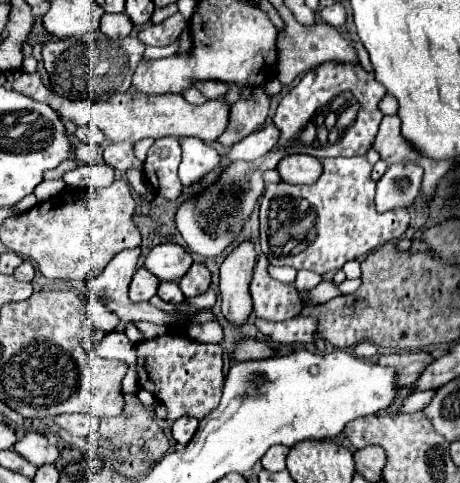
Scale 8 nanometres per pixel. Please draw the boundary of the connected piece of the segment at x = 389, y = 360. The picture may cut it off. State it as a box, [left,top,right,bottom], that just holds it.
[378,350,432,390]

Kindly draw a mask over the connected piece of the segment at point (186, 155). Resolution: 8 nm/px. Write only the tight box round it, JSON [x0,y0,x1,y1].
[178,138,220,186]

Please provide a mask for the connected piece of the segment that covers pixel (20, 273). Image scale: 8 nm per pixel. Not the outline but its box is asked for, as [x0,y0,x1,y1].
[14,260,34,282]

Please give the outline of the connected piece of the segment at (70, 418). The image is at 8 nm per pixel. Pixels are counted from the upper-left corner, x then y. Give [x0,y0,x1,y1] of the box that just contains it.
[54,414,98,436]

